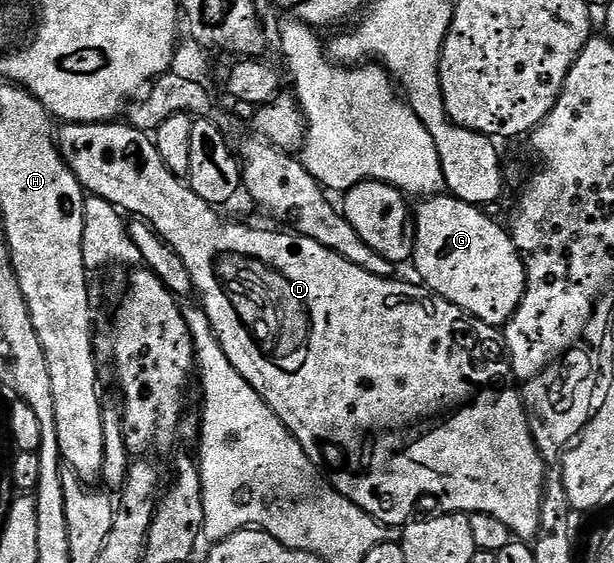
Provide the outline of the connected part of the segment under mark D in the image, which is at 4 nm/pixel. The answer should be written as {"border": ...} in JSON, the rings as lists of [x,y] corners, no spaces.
{"border":[[[126,121],[62,123],[57,128],[56,138],[62,160],[70,166],[83,191],[96,198],[103,198],[127,216],[137,217],[149,223],[158,232],[158,236],[178,254],[180,261],[188,265],[194,291],[202,298],[199,299],[200,306],[206,310],[208,321],[224,353],[228,353],[228,361],[236,365],[236,373],[240,373],[240,377],[244,377],[244,381],[248,381],[248,385],[252,385],[252,389],[260,393],[260,397],[274,410],[276,417],[280,417],[280,421],[284,421],[296,441],[300,441],[304,453],[308,453],[314,466],[329,472],[331,485],[341,495],[348,497],[348,501],[352,501],[357,507],[364,509],[364,513],[368,513],[387,527],[402,527],[415,514],[414,506],[421,501],[422,495],[435,495],[446,506],[443,508],[447,512],[488,513],[499,521],[504,521],[511,536],[522,541],[537,539],[542,497],[546,494],[548,463],[538,452],[530,428],[530,419],[526,415],[526,405],[522,401],[522,392],[516,386],[514,371],[506,354],[504,335],[499,328],[489,327],[484,321],[452,305],[452,301],[440,297],[425,285],[419,285],[417,282],[401,283],[398,277],[376,277],[360,269],[360,265],[352,265],[352,261],[340,257],[324,245],[303,235],[285,235],[282,231],[261,231],[258,227],[245,227],[242,223],[225,223],[213,206],[196,195],[189,182],[183,181],[167,169],[153,138],[147,132],[130,126]]]}

